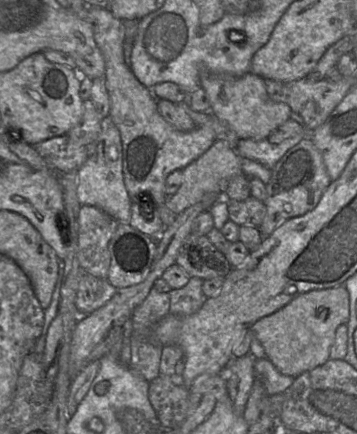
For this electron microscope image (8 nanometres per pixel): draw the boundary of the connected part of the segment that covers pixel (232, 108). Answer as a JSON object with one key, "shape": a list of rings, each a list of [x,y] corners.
{"shape":[[[203,68],[200,85],[208,96],[211,112],[227,123],[240,139],[266,139],[277,127],[291,118],[289,105],[273,101],[267,93],[265,80],[250,72],[235,77],[213,73]]]}

